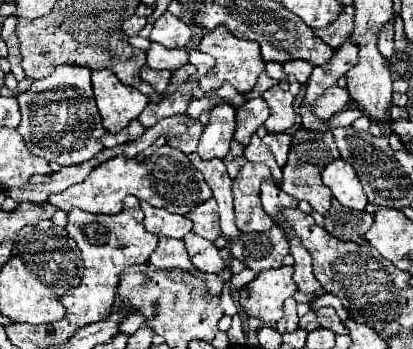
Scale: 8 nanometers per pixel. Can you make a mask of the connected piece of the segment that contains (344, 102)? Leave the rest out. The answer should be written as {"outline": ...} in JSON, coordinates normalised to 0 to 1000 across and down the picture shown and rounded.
{"outline":[[[806,244],[801,255],[792,255],[772,284],[768,284],[768,301],[763,301],[763,330],[787,341],[787,335],[801,335],[821,318],[835,318],[850,307],[850,272],[840,266],[840,249],[821,249],[821,244]]]}

